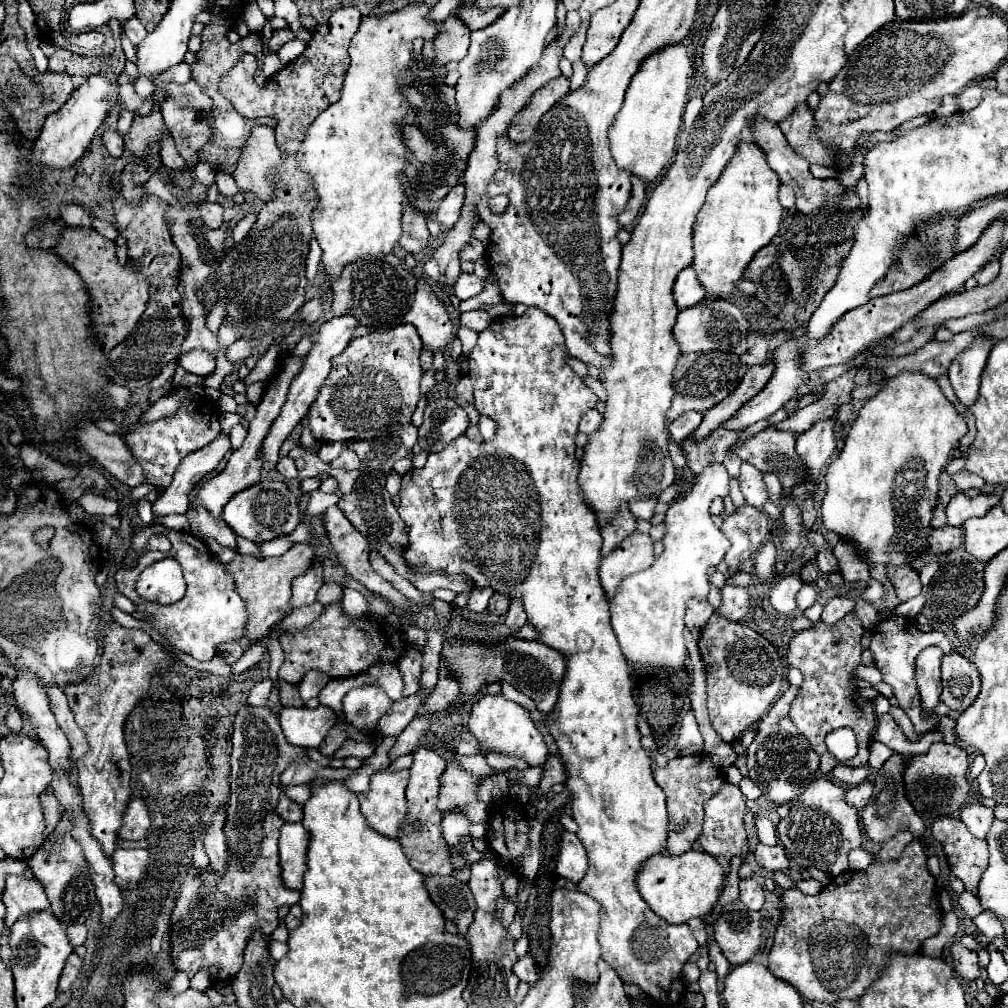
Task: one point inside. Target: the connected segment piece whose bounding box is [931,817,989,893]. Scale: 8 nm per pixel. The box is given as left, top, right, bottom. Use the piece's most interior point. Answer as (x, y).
(966, 855)

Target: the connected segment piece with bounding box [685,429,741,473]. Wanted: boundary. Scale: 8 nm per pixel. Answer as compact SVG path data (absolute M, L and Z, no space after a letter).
M717 429L707 437L707 441L701 443L687 443L685 445L685 459L687 467L693 473L701 473L711 463L723 463L727 455L727 447L731 447L739 439L741 431L729 431L729 429Z

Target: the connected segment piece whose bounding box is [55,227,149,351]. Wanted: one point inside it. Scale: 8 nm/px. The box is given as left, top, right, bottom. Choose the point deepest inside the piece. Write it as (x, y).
(119, 293)

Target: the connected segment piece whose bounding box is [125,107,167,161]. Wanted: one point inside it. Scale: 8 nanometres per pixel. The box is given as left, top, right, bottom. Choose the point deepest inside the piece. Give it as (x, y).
(144, 130)

